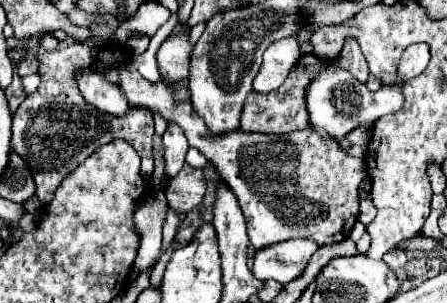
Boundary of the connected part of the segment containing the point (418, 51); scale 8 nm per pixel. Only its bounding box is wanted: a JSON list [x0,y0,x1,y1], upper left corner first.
[399,44,429,80]

